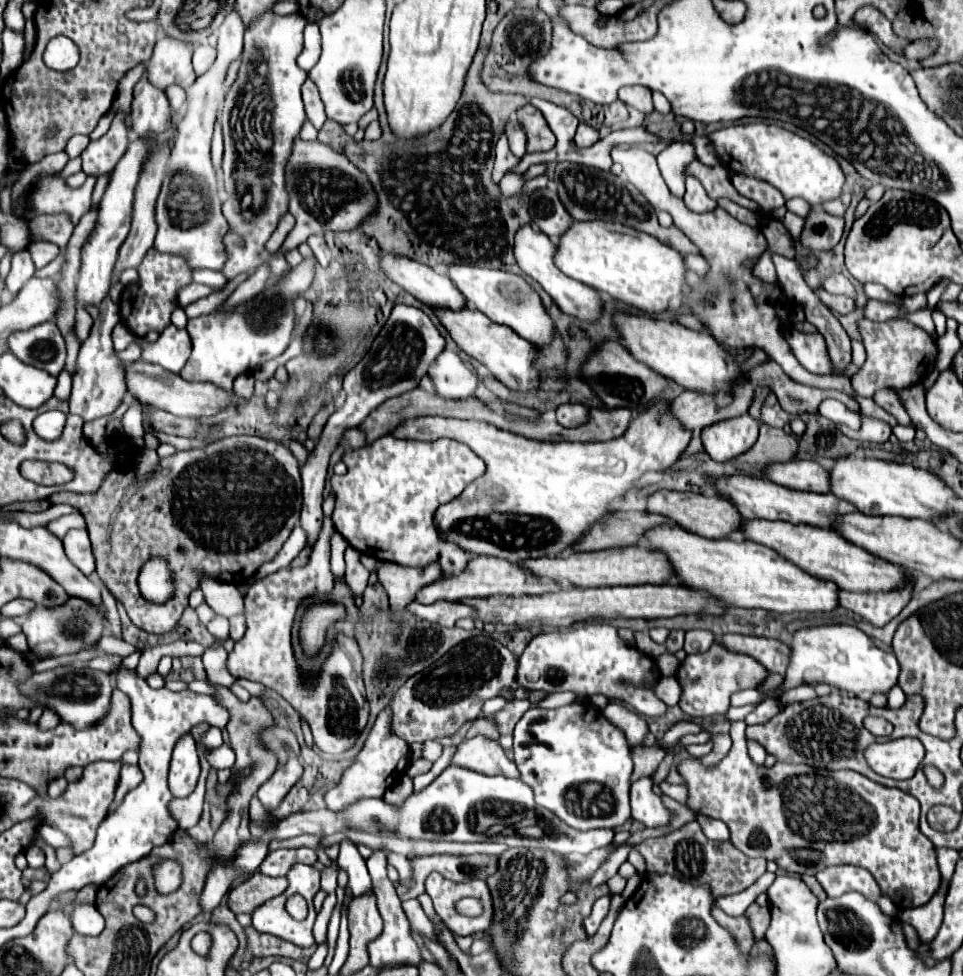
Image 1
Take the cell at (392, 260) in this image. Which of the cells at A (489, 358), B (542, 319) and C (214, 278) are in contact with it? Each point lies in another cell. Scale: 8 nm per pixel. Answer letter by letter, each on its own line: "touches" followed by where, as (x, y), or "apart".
A: touches (448, 307)
B: touches (456, 286)
C: apart

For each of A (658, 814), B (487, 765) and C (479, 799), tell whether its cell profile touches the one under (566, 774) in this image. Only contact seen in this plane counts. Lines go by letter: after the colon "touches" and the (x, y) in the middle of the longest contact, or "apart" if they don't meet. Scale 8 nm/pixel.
A: touches (629, 802)
B: touches (516, 768)
C: touches (556, 815)

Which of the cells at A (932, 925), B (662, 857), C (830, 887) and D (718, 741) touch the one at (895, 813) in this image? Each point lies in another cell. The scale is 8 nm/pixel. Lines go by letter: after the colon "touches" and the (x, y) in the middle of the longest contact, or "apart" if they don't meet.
A: touches (925, 903)
B: touches (744, 853)
C: touches (870, 873)
D: touches (722, 758)

